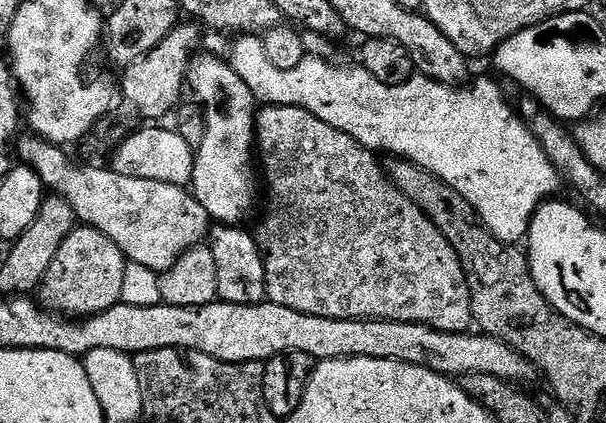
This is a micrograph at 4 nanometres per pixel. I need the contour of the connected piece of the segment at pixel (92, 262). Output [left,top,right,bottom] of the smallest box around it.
[39,225,127,320]

